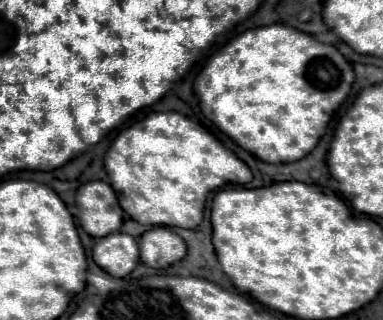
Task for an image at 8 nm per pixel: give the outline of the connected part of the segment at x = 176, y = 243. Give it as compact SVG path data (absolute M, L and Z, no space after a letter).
M154 227L140 239L140 259L148 267L166 269L186 255L186 243L168 227Z

